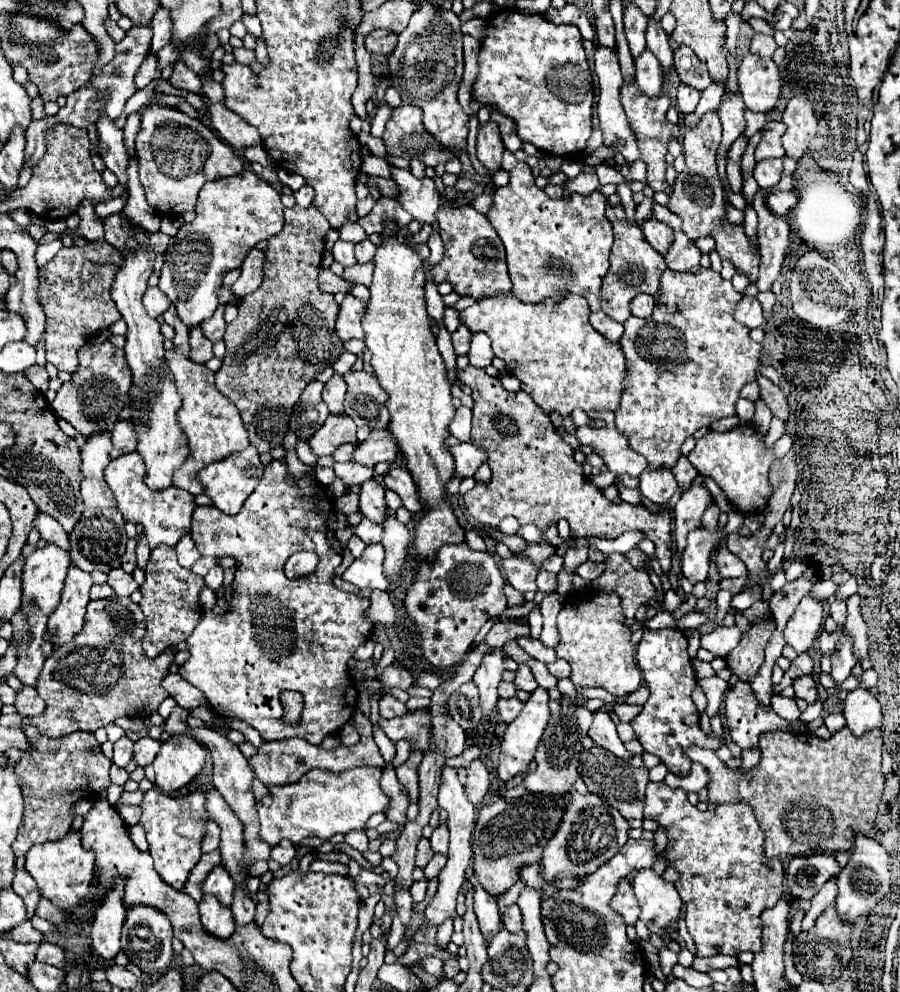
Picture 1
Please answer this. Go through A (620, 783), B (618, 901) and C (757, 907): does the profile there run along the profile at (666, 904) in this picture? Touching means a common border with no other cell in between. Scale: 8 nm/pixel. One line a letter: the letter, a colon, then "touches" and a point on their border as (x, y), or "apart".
A: apart
B: touches (634, 898)
C: touches (678, 892)

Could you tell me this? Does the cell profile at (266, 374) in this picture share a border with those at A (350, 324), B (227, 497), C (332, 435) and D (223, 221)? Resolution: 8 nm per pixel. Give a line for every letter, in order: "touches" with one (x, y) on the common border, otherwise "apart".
A: touches (336, 324)
B: touches (255, 447)
C: apart
D: touches (281, 227)

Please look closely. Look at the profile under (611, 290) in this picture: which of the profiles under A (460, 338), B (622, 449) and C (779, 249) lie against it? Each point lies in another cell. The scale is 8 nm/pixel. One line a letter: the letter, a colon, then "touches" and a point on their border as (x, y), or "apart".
A: apart
B: apart
C: apart

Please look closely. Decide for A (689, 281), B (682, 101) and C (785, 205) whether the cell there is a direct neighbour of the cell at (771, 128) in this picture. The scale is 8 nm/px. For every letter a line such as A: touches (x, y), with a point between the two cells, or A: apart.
A: apart
B: apart
C: apart

